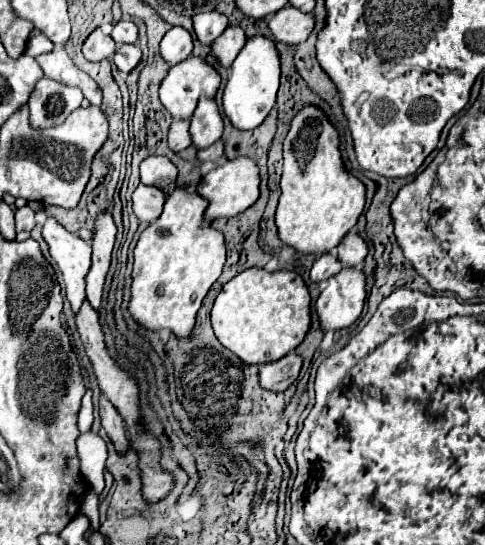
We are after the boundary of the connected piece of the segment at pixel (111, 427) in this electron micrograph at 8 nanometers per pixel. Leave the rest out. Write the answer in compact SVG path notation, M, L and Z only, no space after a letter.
M104 395L100 397L100 419L102 419L102 427L106 429L108 437L112 439L112 443L116 447L116 453L126 455L128 437L126 437L126 431L124 431L124 421L120 419L120 415L112 407L112 403L108 403L108 399L104 399Z

